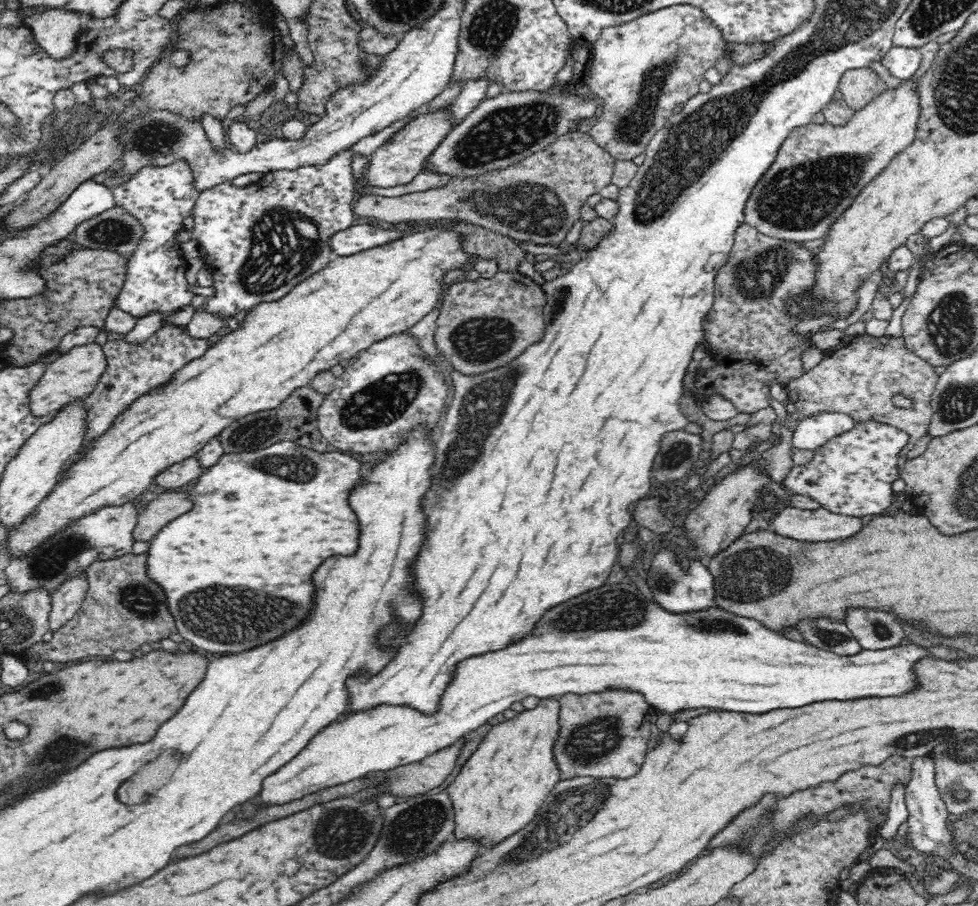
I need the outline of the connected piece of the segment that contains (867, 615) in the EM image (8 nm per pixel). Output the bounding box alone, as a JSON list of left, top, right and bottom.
[846,608,904,650]

